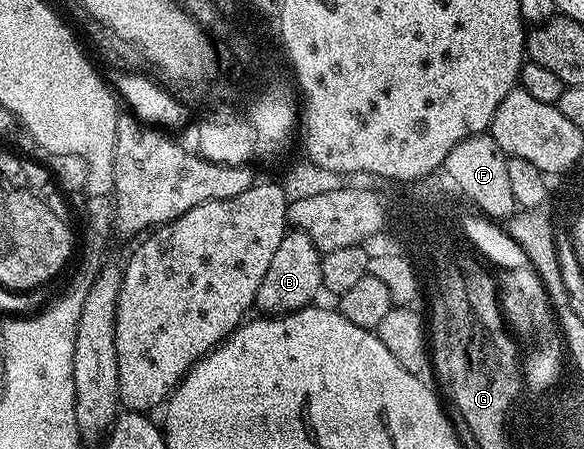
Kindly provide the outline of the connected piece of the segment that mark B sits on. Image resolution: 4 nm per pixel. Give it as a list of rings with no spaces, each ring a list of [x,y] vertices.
[[[295,228],[289,229],[282,244],[278,244],[278,252],[274,252],[274,260],[270,260],[270,268],[266,268],[266,276],[262,276],[255,309],[268,316],[279,316],[313,305],[317,301],[316,293],[322,290],[321,257],[321,250],[316,247],[314,240],[310,240],[310,236]]]

